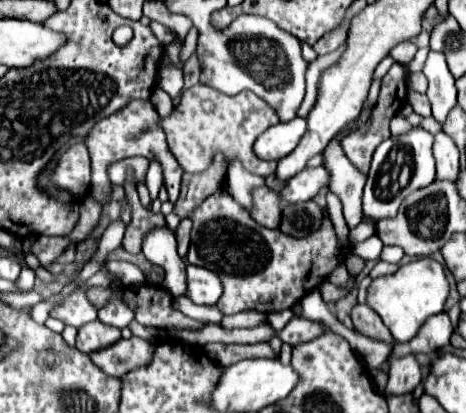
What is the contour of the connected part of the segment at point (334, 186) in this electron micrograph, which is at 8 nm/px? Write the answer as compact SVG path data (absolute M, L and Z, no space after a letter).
M343 134L333 138L329 142L329 148L325 148L323 166L329 168L329 174L331 174L329 190L339 196L339 200L343 204L345 222L347 222L349 230L353 230L361 222L361 216L363 216L361 192L365 186L365 174L357 172L353 162L343 154L341 144L339 144L341 138L343 138Z

